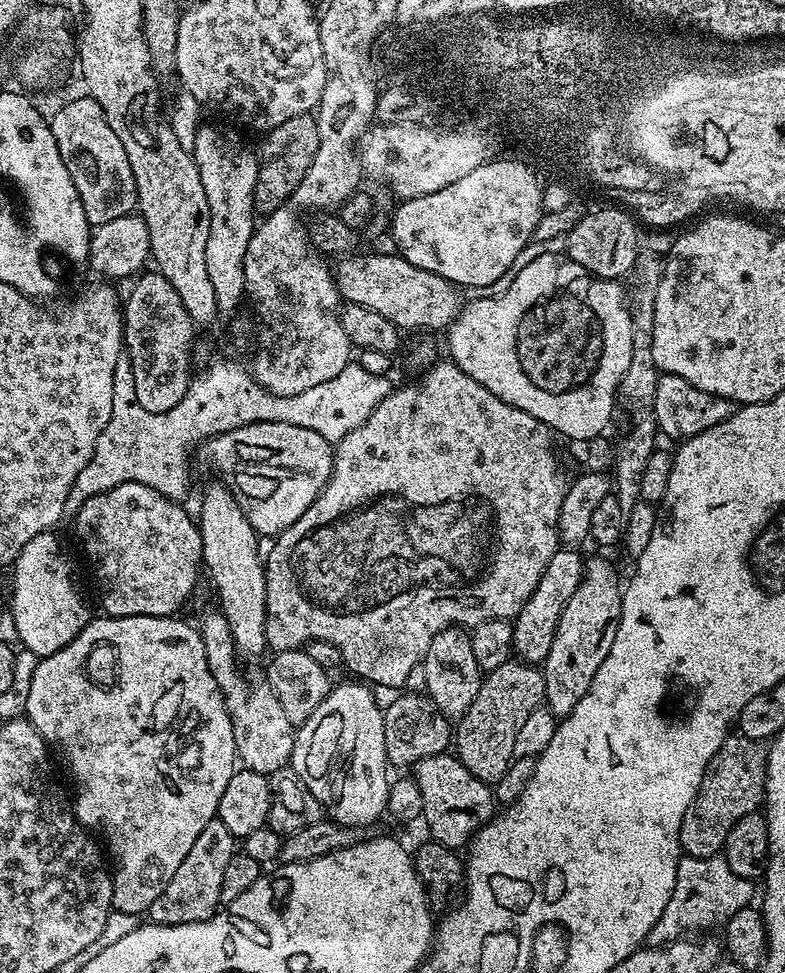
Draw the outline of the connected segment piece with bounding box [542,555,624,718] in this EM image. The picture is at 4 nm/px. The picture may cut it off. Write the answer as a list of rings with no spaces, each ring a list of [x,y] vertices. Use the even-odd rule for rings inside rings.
[[[589,555],[584,562],[582,582],[578,582],[578,590],[570,594],[570,602],[566,602],[562,610],[550,654],[546,654],[542,665],[544,700],[556,717],[570,715],[574,706],[578,706],[582,694],[590,690],[590,682],[594,682],[598,666],[602,666],[606,654],[610,654],[610,646],[614,646],[614,634],[620,624],[623,601],[622,576],[620,580],[615,566],[600,556]]]

